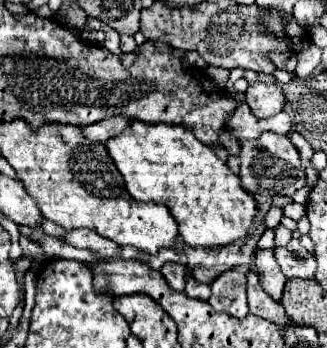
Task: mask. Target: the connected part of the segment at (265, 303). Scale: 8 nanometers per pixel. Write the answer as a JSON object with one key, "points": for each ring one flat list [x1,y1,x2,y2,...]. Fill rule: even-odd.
{"points":[[251,270,247,272,247,302,249,302,249,308,251,308,251,314,259,316,259,318,265,318,265,320,271,320,275,322,277,326,287,326,287,314,283,310,283,304,281,302,275,302,261,286,257,274,253,274]]}

